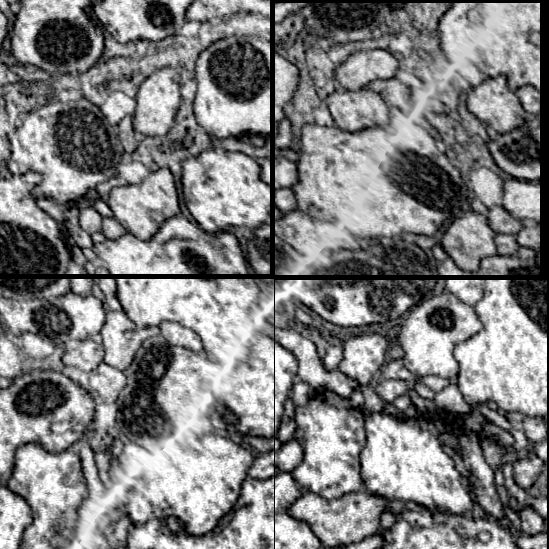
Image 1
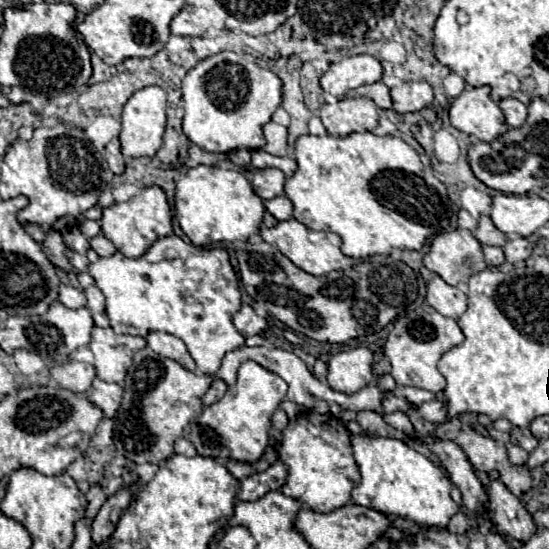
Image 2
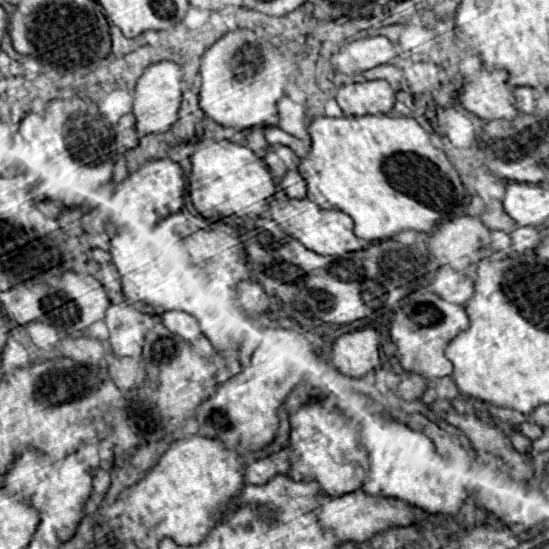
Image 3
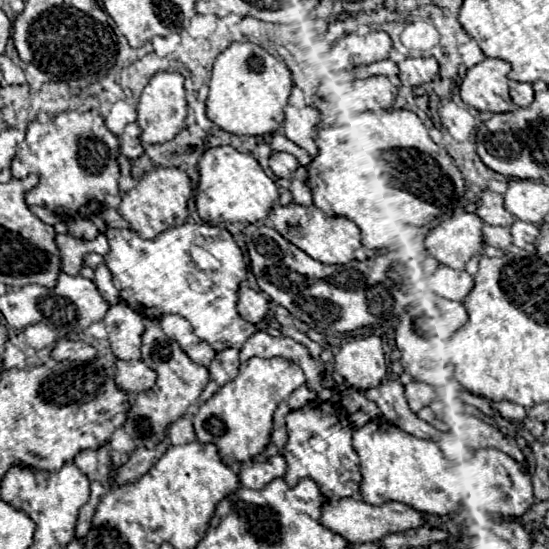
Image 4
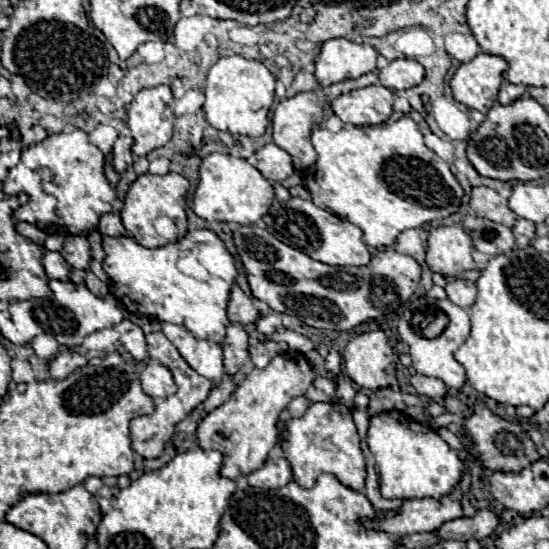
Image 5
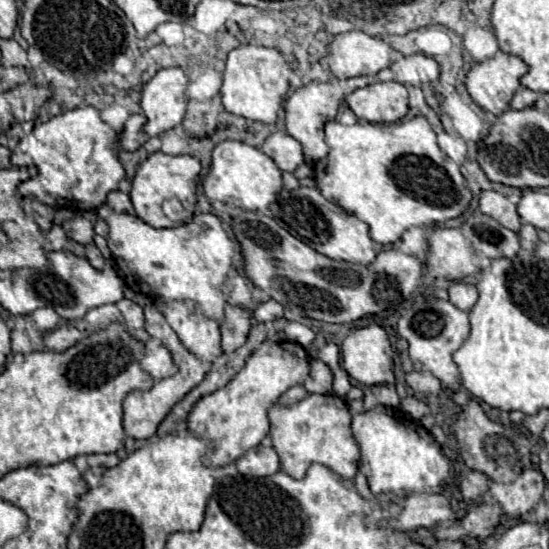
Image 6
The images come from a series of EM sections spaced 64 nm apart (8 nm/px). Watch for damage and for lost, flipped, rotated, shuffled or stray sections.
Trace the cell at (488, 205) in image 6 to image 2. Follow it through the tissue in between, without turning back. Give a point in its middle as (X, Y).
(487, 234)

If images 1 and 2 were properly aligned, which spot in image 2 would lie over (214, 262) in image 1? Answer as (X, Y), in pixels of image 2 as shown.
(208, 279)

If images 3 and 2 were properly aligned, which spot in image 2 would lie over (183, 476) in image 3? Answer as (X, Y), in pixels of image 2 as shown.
(172, 496)

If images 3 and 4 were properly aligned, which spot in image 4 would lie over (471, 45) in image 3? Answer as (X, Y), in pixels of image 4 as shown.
(473, 40)

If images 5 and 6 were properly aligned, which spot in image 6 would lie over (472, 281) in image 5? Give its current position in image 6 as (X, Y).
(476, 284)

